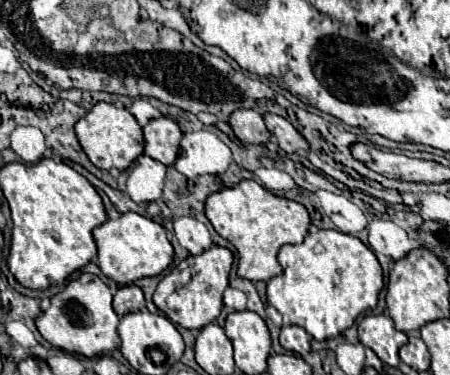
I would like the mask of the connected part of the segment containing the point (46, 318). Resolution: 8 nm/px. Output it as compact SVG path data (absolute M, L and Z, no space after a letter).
M87 272L69 280L65 290L51 296L51 306L35 318L35 326L51 346L87 358L113 352L121 344L117 336L119 316L111 306L111 290L99 276Z

